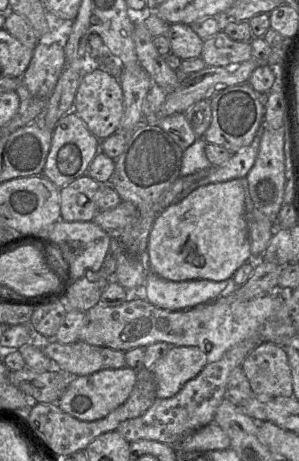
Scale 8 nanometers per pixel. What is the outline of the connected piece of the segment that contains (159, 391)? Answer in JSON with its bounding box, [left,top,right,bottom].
[151,346,208,398]

